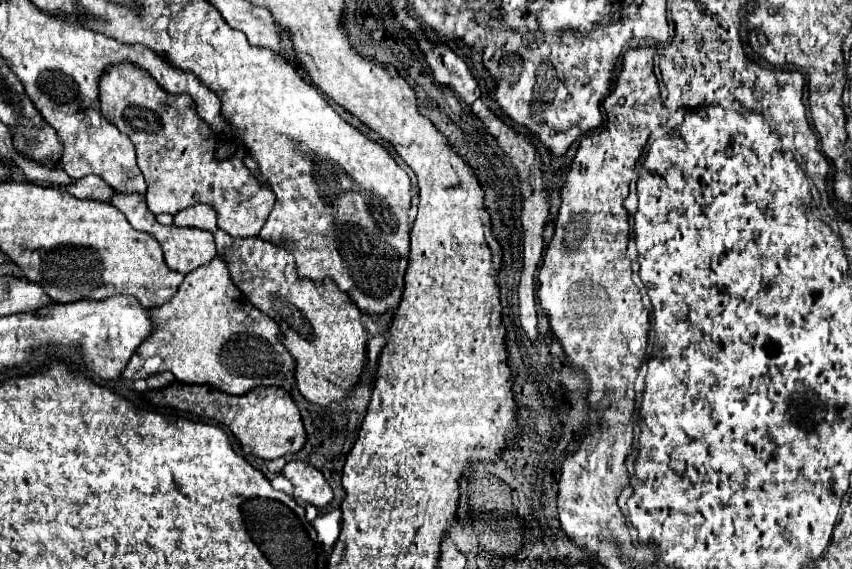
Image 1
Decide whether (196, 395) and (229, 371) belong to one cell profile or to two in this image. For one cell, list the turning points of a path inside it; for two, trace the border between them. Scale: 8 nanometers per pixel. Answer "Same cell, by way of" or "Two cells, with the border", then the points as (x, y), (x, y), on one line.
Two cells, with the border (176, 381), (188, 385), (208, 384), (232, 395), (246, 394), (251, 388), (259, 386), (286, 386)

